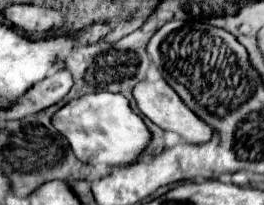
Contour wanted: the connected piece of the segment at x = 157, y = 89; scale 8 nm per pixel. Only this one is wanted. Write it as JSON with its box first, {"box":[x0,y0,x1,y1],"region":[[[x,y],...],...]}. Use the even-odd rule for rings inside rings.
{"box":[134,80,212,144],"region":[[[166,80],[158,82],[140,82],[134,88],[134,98],[144,116],[148,116],[162,130],[172,130],[182,136],[188,144],[208,142],[212,136],[212,128],[182,102],[182,98],[166,84]]]}

